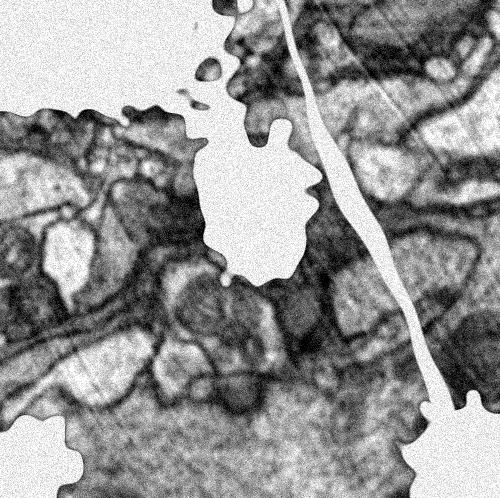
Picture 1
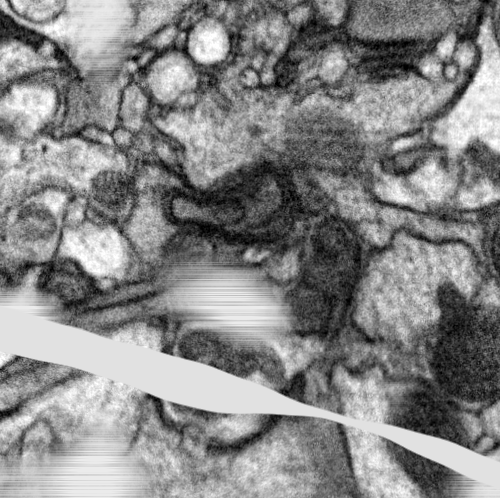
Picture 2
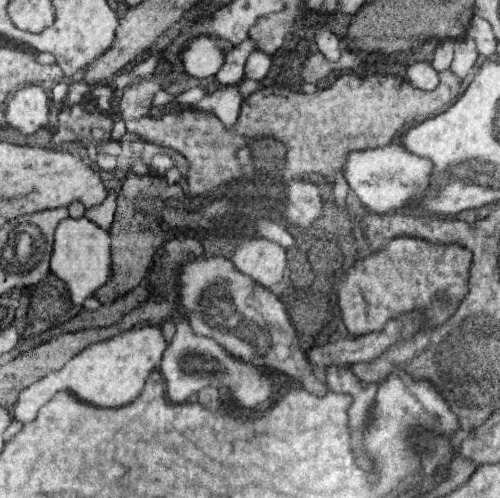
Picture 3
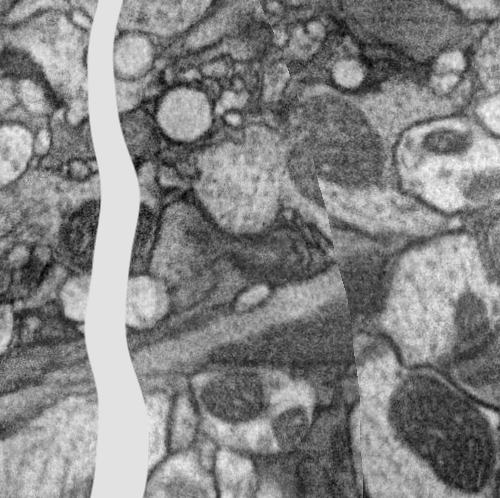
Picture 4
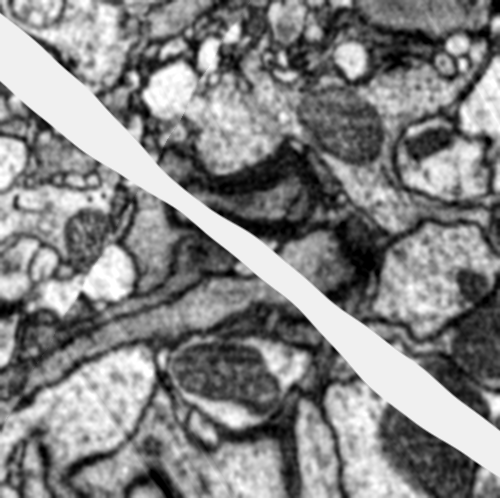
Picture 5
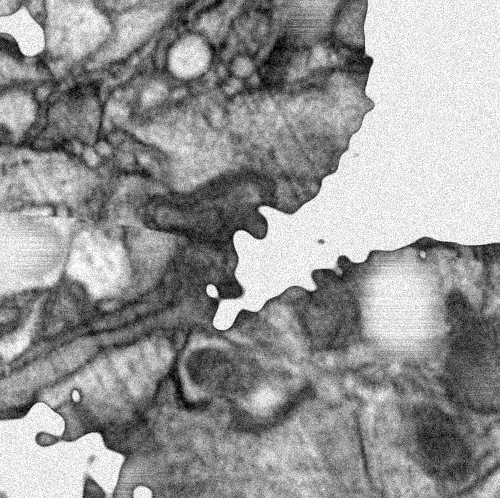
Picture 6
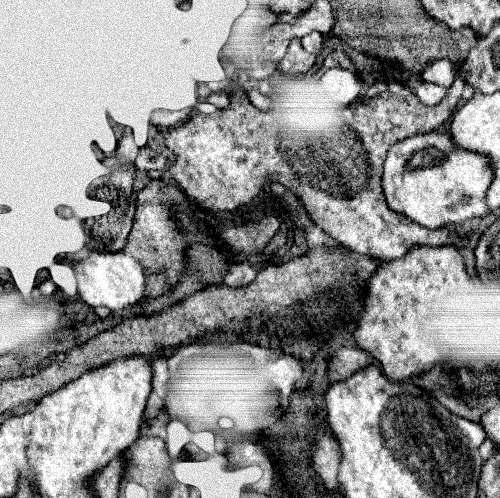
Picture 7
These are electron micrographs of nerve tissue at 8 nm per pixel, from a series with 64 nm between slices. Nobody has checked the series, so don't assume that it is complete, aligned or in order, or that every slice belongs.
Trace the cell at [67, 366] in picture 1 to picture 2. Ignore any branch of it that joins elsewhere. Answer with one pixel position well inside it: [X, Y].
[92, 416]

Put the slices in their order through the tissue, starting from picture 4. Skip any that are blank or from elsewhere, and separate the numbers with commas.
4, 7, 5, 2, 6, 3, 1

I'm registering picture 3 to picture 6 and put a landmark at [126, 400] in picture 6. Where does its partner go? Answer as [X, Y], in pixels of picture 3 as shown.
[112, 398]

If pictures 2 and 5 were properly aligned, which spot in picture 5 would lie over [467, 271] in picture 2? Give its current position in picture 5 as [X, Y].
[483, 252]

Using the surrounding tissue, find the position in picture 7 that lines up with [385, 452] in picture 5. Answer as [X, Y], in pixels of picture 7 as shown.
[390, 448]

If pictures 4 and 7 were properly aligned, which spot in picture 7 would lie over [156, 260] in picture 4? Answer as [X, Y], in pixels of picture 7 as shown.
[139, 242]

